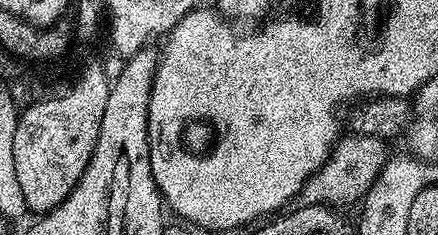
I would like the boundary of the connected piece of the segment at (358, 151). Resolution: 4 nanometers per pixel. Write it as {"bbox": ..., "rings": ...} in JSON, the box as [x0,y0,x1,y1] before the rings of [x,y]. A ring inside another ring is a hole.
{"bbox":[301,134,388,206],"rings":[[[354,134],[348,137],[342,137],[336,143],[327,162],[303,186],[301,198],[306,205],[342,206],[347,202],[360,201],[388,162],[388,145],[384,139]]]}

